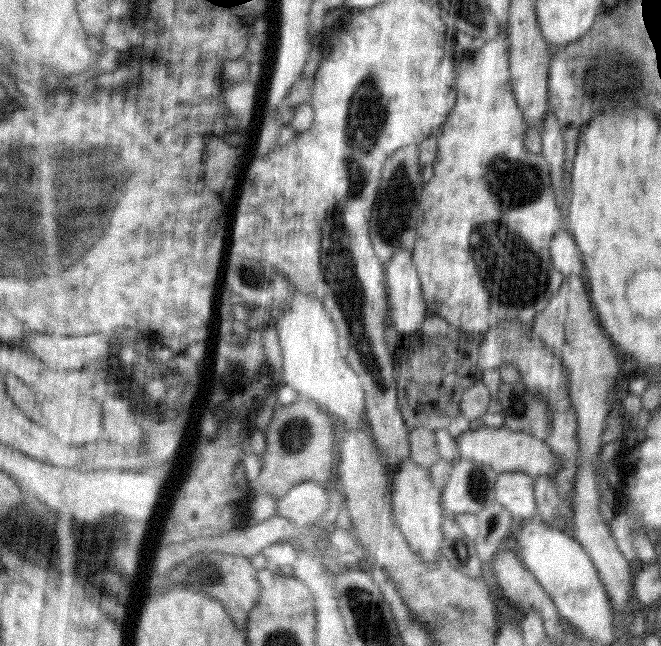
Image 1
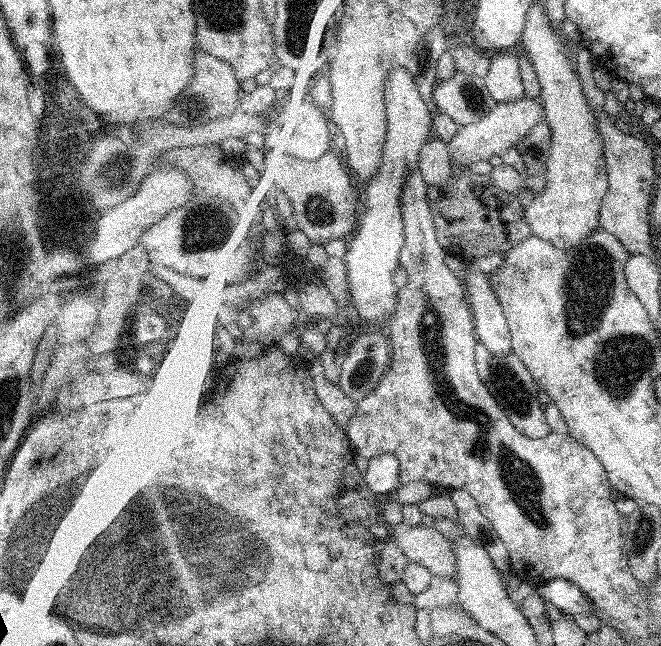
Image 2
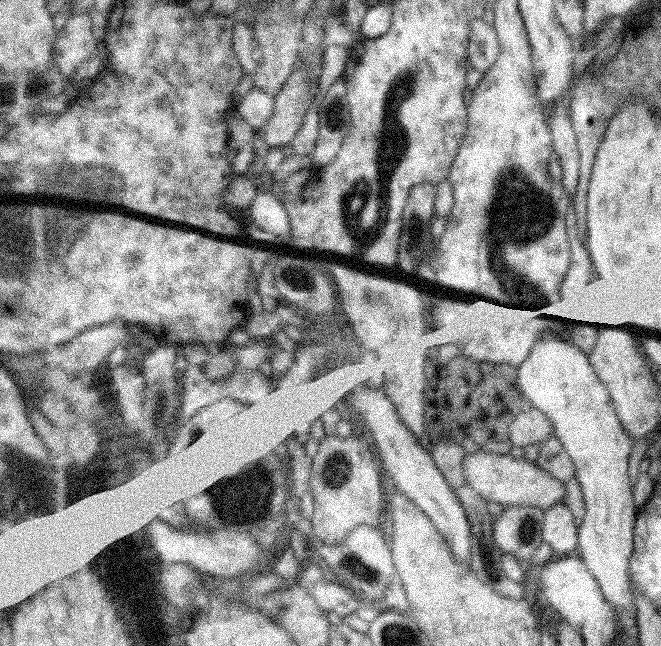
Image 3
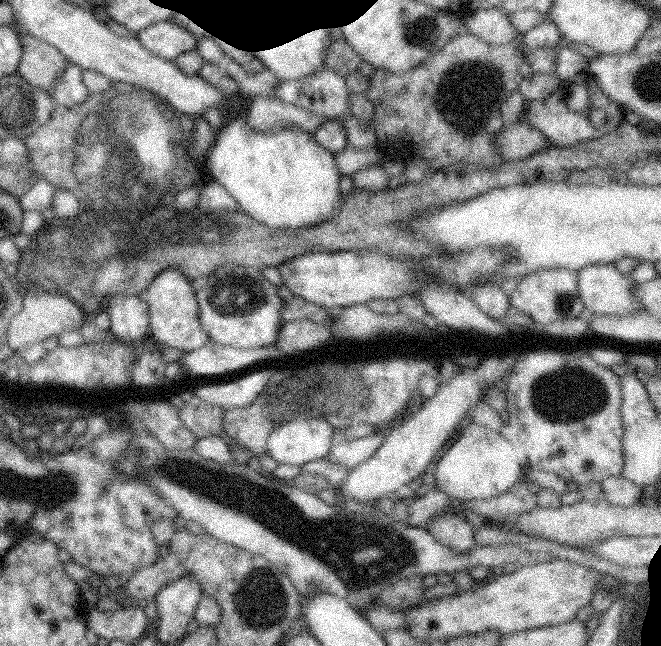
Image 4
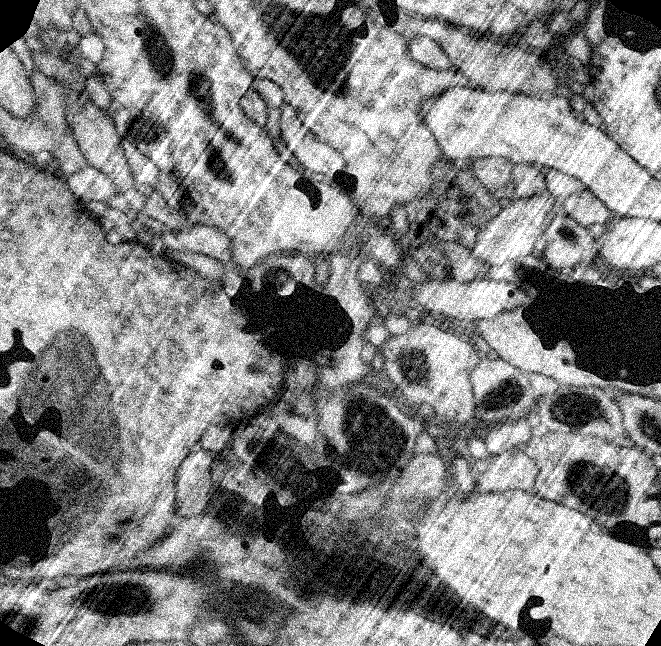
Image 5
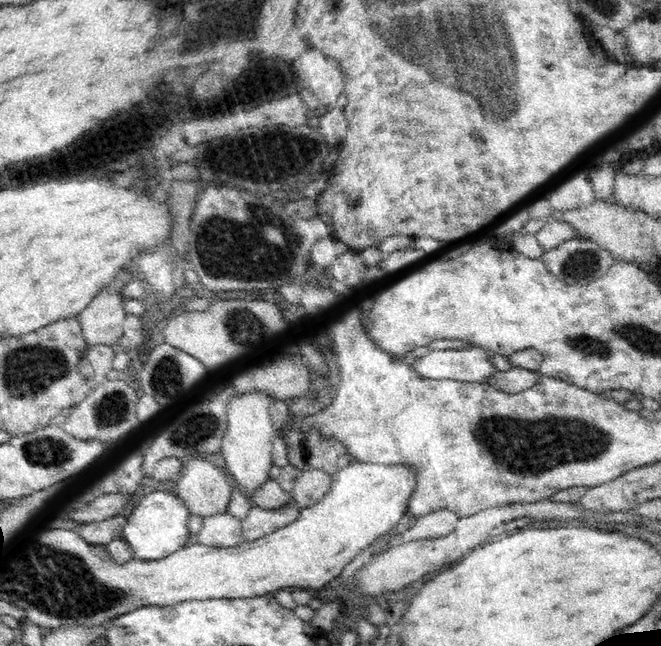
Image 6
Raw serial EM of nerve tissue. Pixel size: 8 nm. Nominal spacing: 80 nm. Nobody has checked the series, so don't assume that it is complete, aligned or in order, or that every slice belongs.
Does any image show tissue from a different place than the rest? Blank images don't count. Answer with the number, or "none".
4

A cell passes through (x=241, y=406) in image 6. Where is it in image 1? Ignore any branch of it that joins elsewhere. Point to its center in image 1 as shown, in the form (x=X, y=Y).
(x=508, y=451)

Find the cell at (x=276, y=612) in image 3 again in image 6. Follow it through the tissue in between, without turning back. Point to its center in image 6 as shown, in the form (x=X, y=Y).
(x=102, y=323)

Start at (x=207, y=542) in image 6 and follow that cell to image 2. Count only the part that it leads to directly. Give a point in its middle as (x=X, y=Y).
(x=506, y=81)

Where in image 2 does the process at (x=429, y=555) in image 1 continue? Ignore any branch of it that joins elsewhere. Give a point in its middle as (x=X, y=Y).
(x=375, y=253)

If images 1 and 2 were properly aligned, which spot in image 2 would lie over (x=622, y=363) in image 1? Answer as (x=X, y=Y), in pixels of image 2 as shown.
(x=651, y=155)

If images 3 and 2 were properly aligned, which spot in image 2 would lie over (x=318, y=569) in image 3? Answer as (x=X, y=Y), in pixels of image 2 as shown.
(x=253, y=131)

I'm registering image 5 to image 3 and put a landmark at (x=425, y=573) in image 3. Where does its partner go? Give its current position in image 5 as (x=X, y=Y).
(x=534, y=348)

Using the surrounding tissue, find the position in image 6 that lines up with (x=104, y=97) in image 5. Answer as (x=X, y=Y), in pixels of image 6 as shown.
(x=634, y=259)

